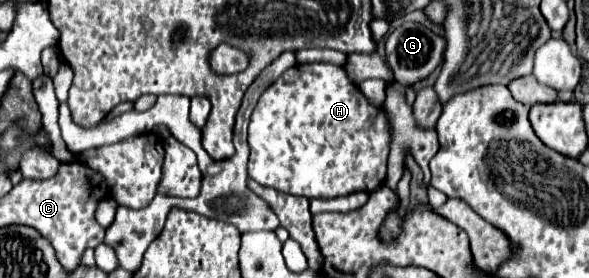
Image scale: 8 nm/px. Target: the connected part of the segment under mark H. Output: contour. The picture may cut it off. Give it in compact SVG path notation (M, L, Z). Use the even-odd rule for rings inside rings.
M332 63L294 65L282 73L256 103L248 125L248 173L264 187L272 187L290 195L342 197L354 191L374 191L386 179L388 157L388 121L382 109L372 107L360 89L346 77L342 67Z

